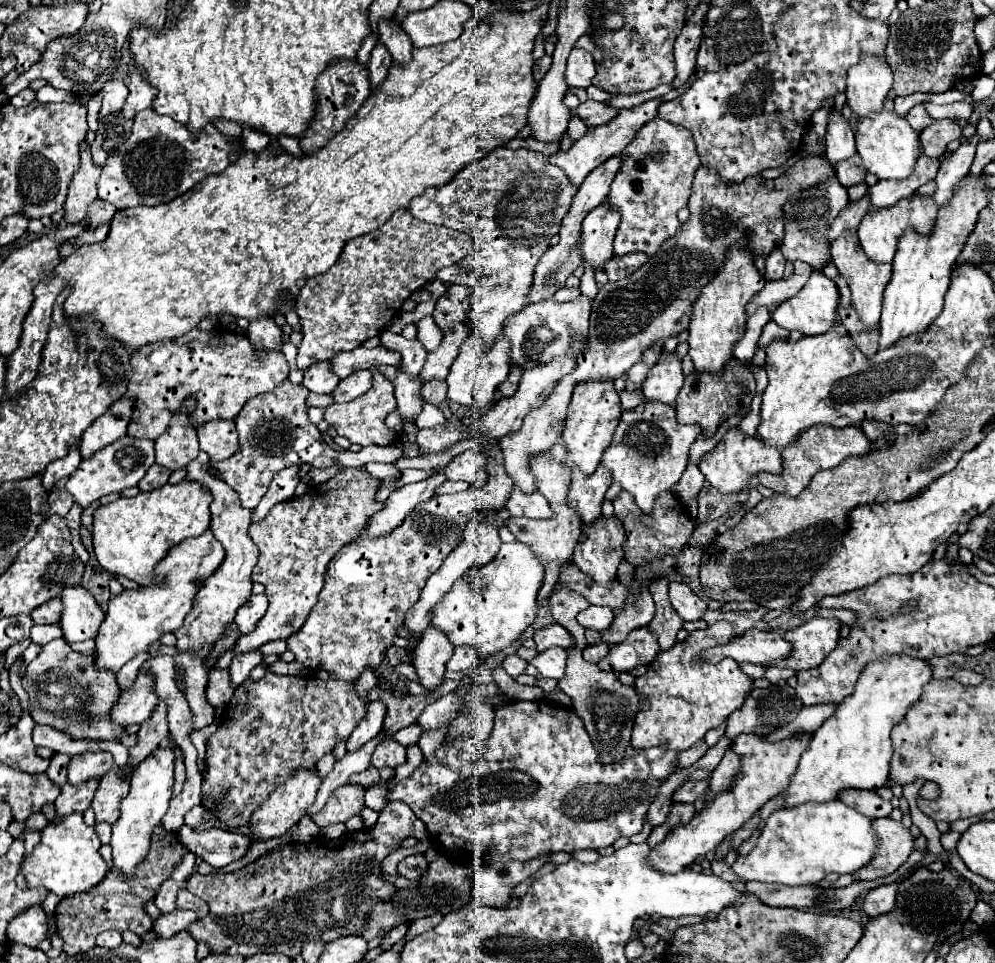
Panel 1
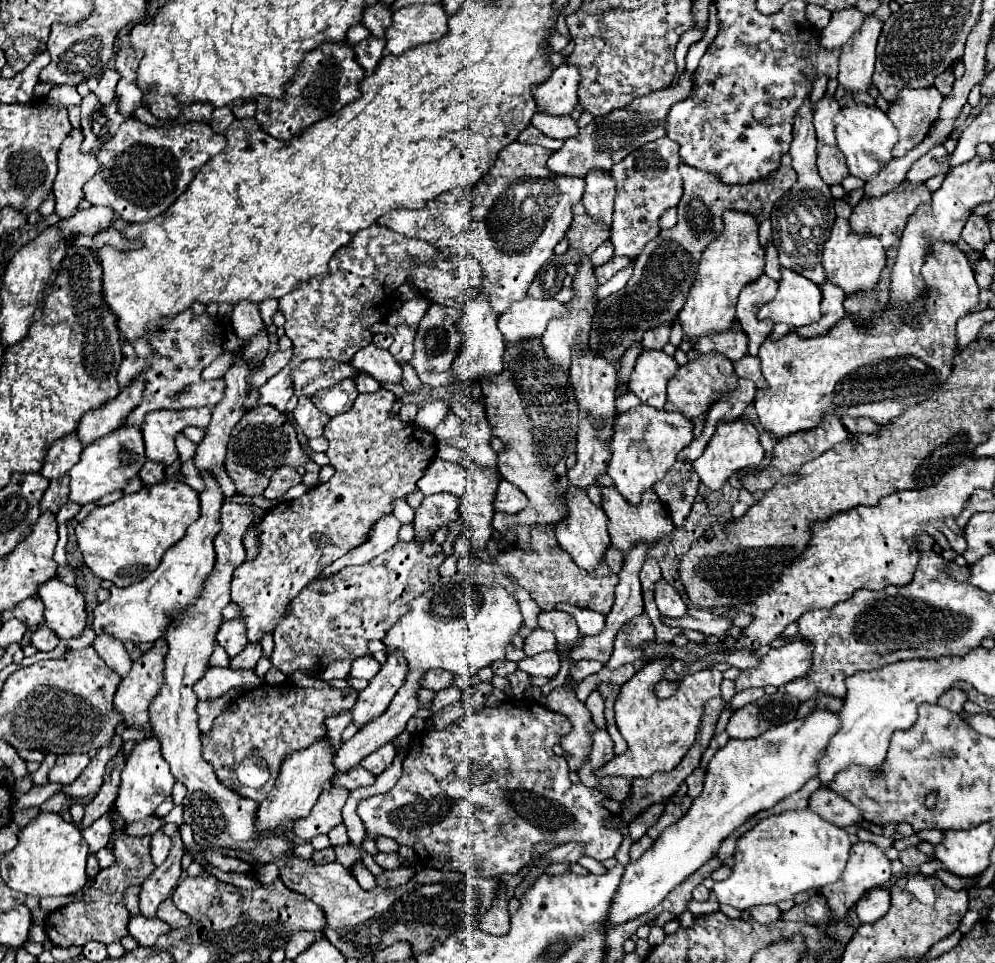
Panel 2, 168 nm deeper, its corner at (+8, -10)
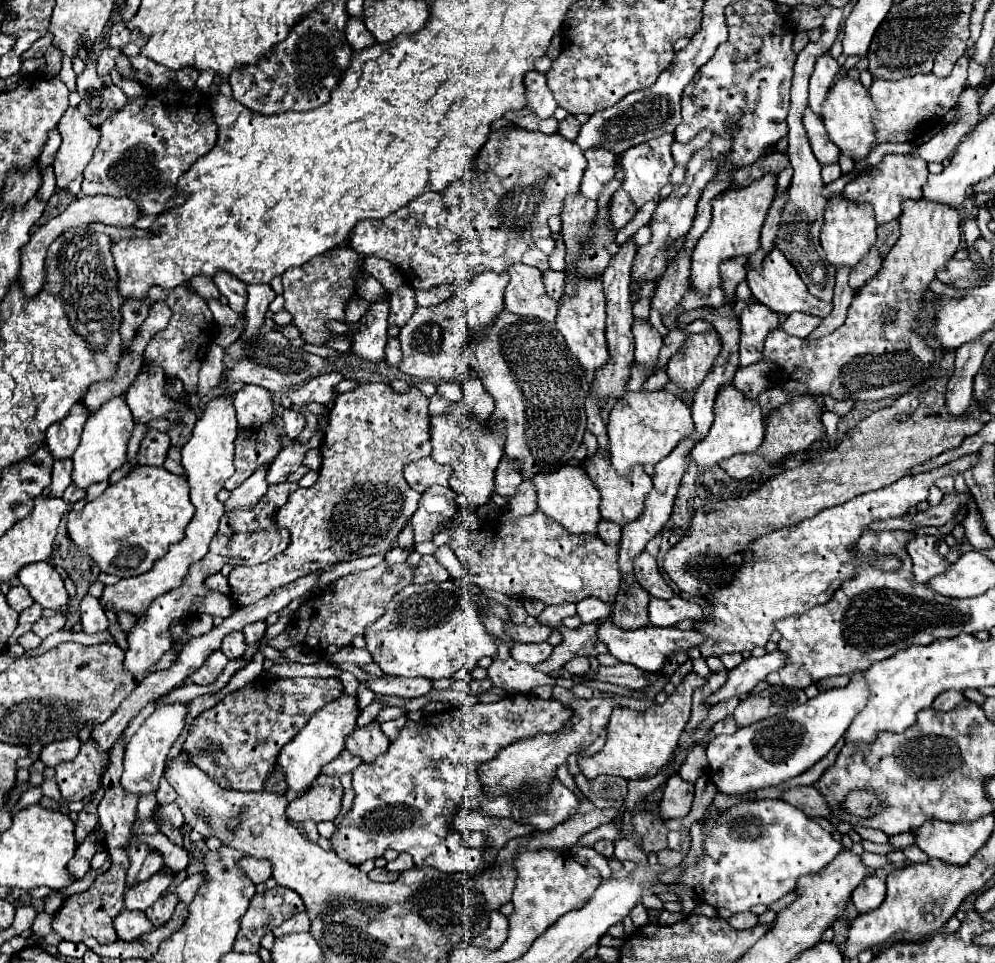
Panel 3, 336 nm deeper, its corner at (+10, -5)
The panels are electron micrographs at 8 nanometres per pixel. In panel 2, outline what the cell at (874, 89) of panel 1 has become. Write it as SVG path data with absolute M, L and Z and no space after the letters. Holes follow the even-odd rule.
M869 14L865 24L861 24L861 32L857 32L857 36L847 40L847 44L841 48L837 80L847 88L849 94L867 92L867 86L871 84L875 46L881 34L881 26L883 22L875 14Z

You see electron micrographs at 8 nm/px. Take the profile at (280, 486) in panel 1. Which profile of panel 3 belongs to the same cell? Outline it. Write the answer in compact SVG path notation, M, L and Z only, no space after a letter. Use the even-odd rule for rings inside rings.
M317 431L307 445L301 445L301 443L295 441L293 445L283 447L283 451L277 455L277 459L273 461L273 465L271 465L269 471L267 471L267 483L269 483L269 485L285 483L287 477L301 467L301 461L303 461L303 457L305 457L307 449L313 449L313 447L319 447L319 445L321 445L321 435L319 435L319 431Z

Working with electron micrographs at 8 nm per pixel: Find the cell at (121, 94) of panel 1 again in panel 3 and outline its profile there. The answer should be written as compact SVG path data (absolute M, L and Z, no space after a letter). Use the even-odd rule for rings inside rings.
M107 47L99 57L97 57L97 73L99 75L109 75L111 69L115 67L115 57L119 55L119 49Z

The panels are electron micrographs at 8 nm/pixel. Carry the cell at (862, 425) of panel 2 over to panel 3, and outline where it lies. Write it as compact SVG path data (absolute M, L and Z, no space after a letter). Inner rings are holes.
M825 399L825 407L827 411L839 415L839 417L845 417L851 409L853 409L853 403L851 401L835 401L835 399Z

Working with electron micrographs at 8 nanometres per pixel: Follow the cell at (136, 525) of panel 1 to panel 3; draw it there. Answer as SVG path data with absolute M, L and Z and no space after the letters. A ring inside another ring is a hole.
M137 465L119 483L85 505L83 511L69 511L67 531L73 543L83 549L103 573L117 577L135 577L153 567L171 543L183 537L195 507L189 501L187 479L165 471L163 467Z

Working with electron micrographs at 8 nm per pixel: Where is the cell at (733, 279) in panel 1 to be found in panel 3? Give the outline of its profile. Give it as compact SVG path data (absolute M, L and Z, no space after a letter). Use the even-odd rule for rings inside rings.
M765 175L763 179L757 179L755 183L747 187L731 187L731 191L723 191L717 195L713 205L713 217L709 229L701 235L693 249L693 261L691 261L691 287L693 291L705 299L713 287L721 287L721 263L727 259L735 259L741 255L751 255L761 247L759 231L763 227L767 209L773 203L775 195L775 175Z

